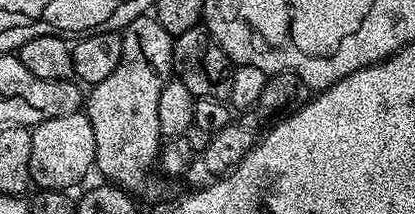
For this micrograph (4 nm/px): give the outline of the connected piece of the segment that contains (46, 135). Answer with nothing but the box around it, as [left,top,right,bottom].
[30,111,96,190]

